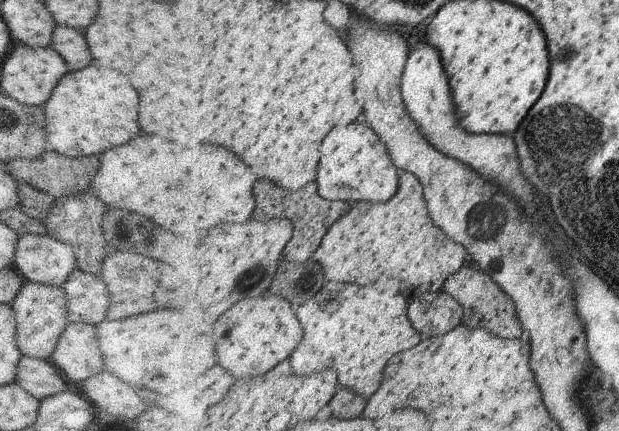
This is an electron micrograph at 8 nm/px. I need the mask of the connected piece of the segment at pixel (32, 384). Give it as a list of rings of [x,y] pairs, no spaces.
[[[23,355],[18,365],[16,382],[41,401],[66,390],[67,379],[45,359]]]

